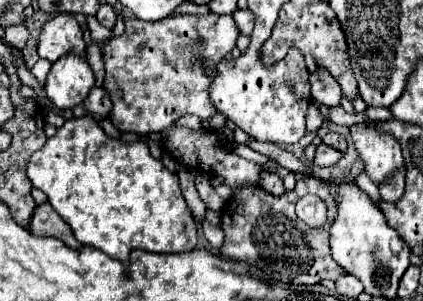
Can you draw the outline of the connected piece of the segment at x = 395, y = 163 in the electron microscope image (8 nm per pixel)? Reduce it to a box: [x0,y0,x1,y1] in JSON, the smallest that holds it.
[351,124,405,186]

